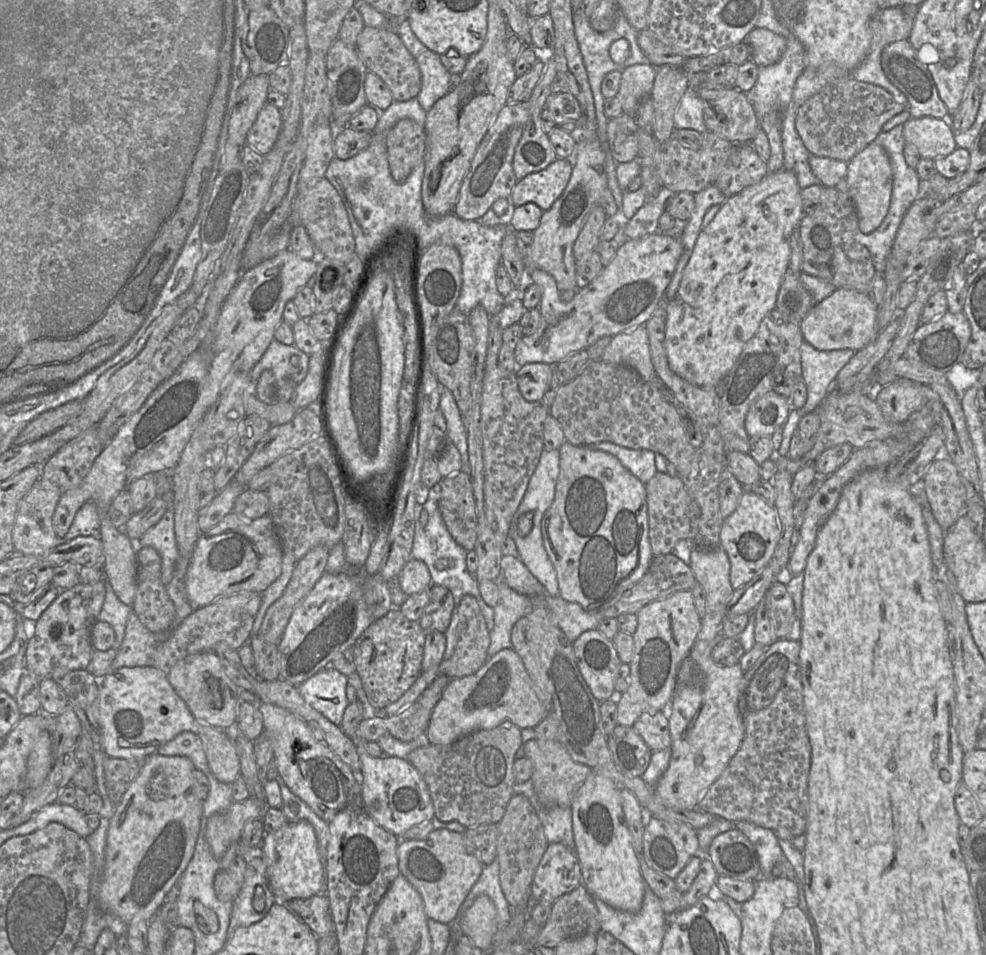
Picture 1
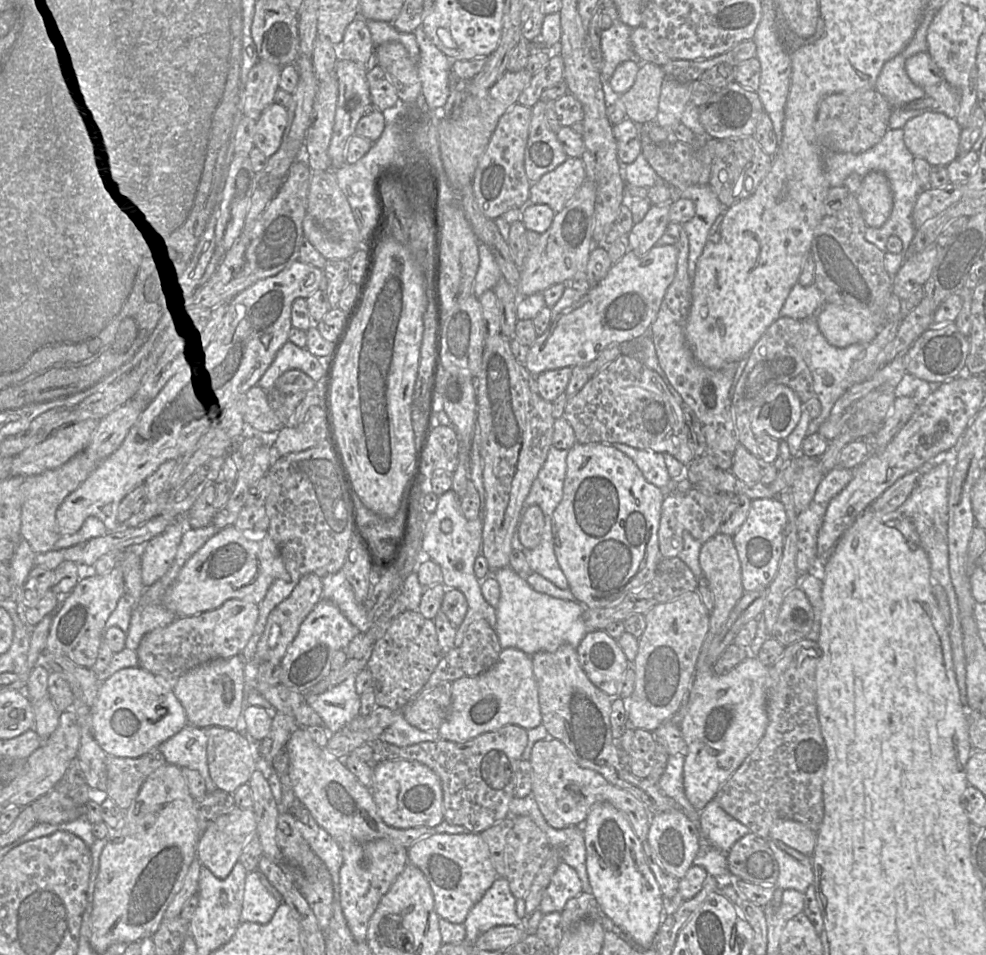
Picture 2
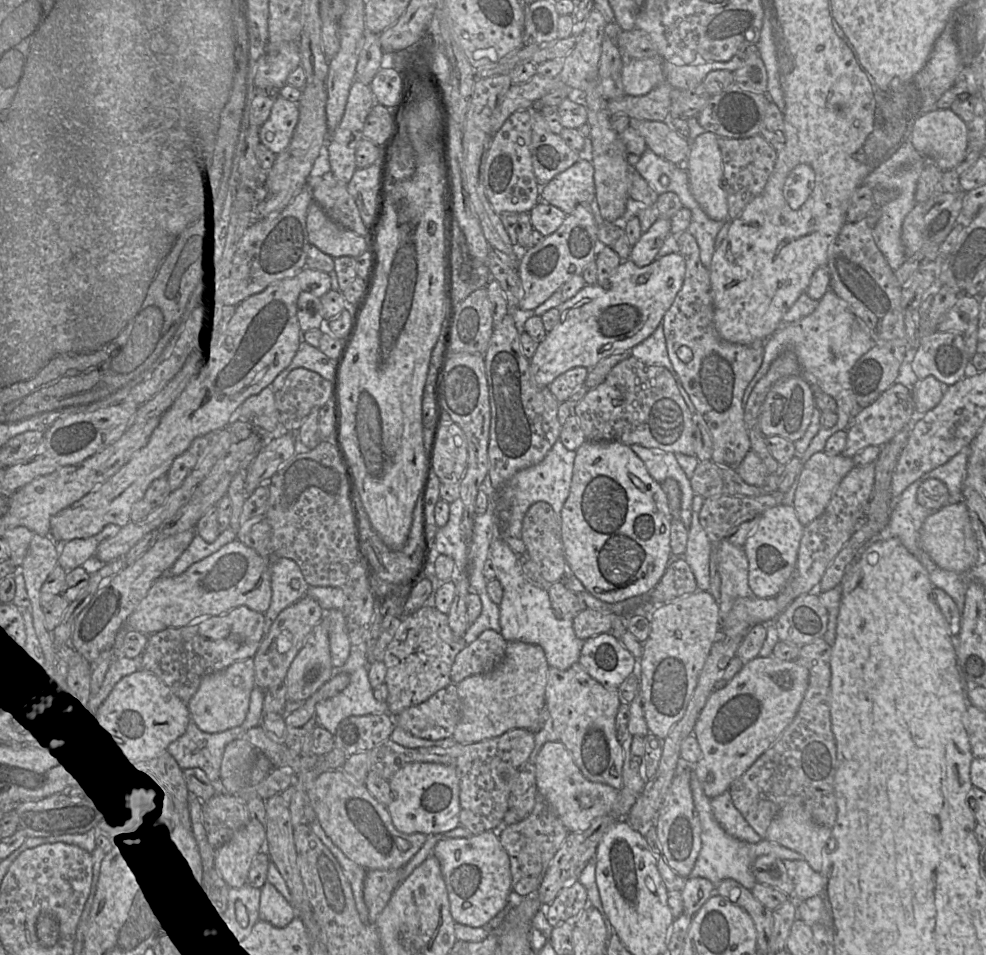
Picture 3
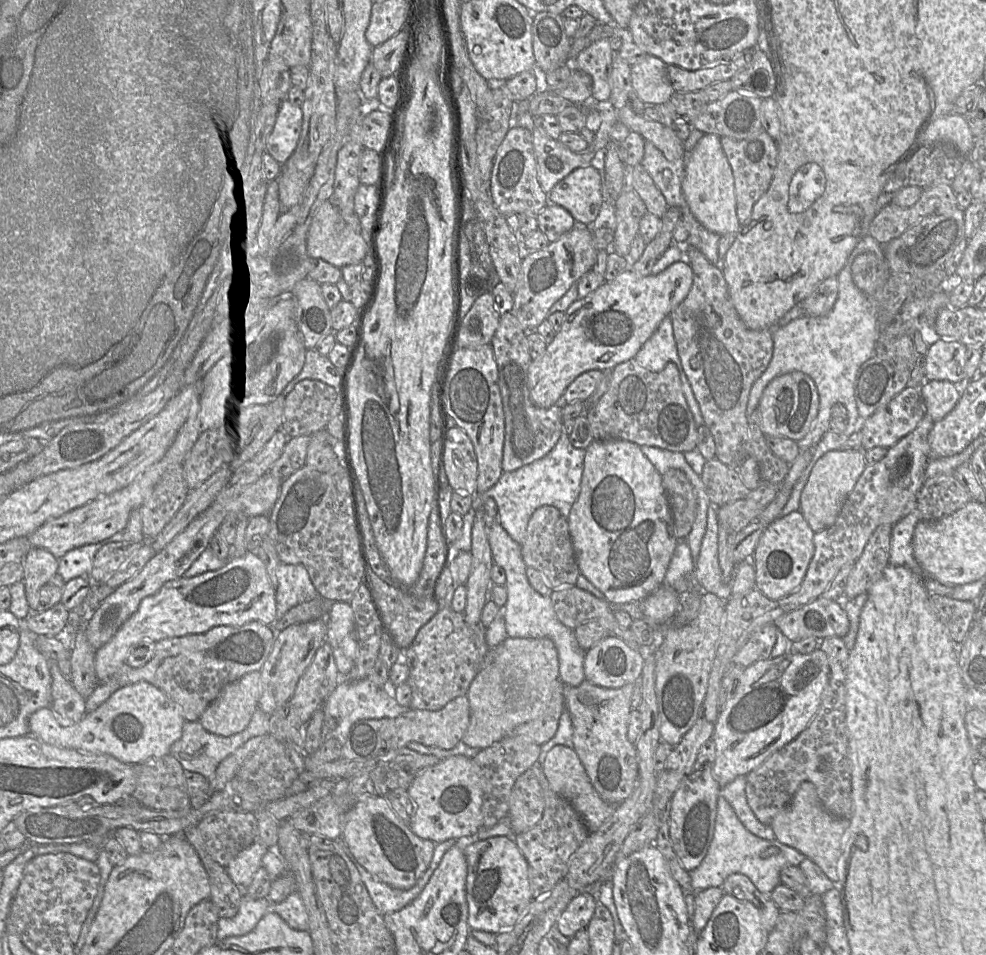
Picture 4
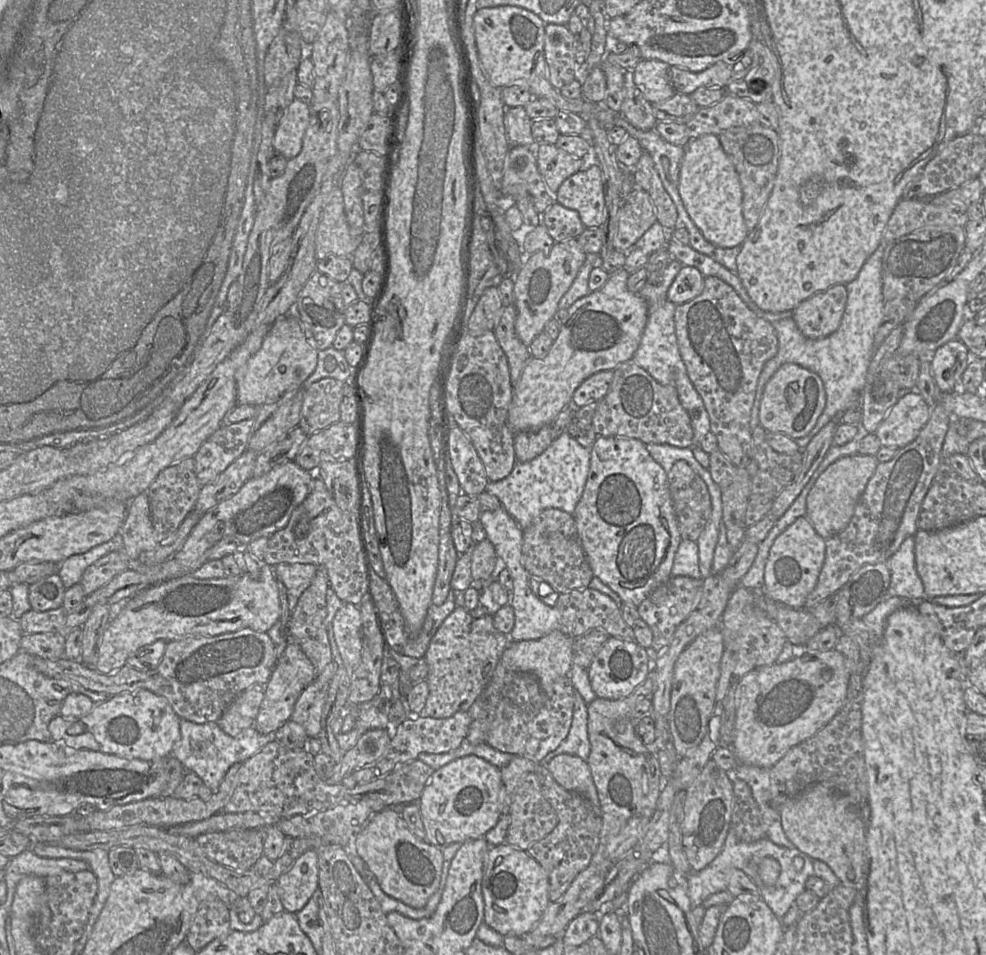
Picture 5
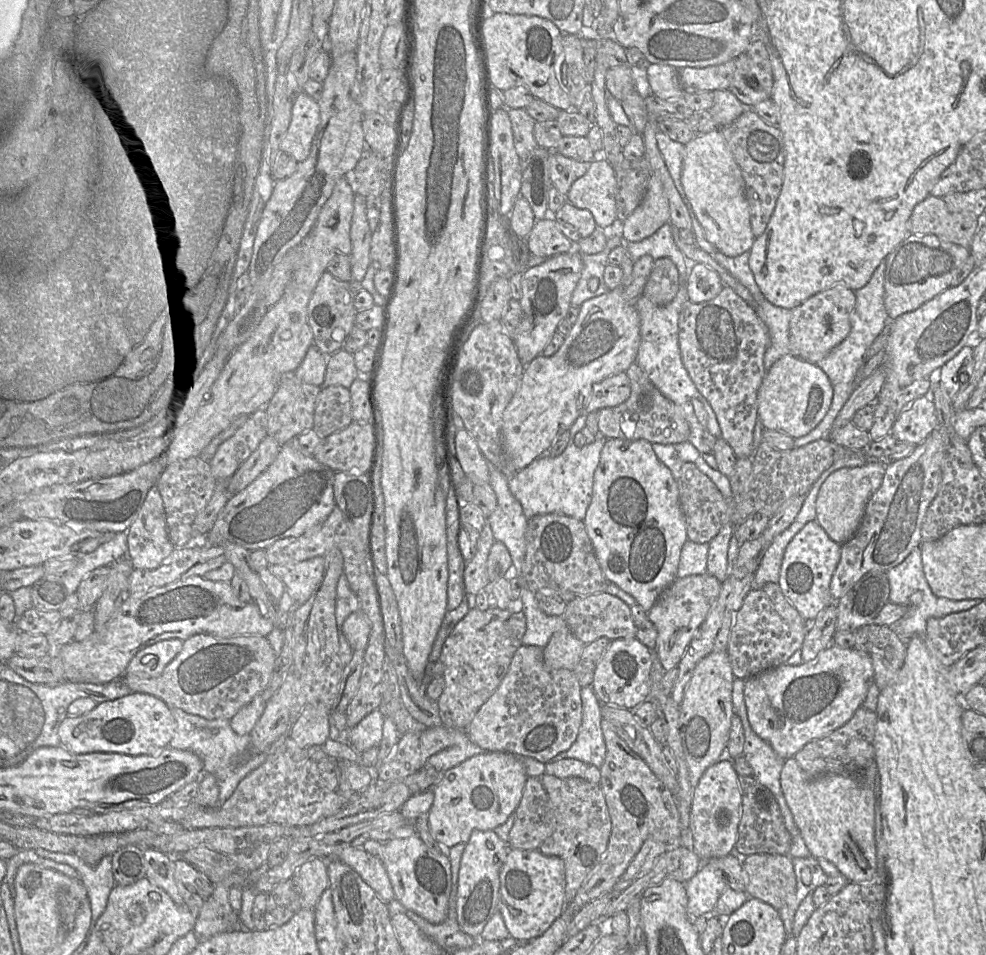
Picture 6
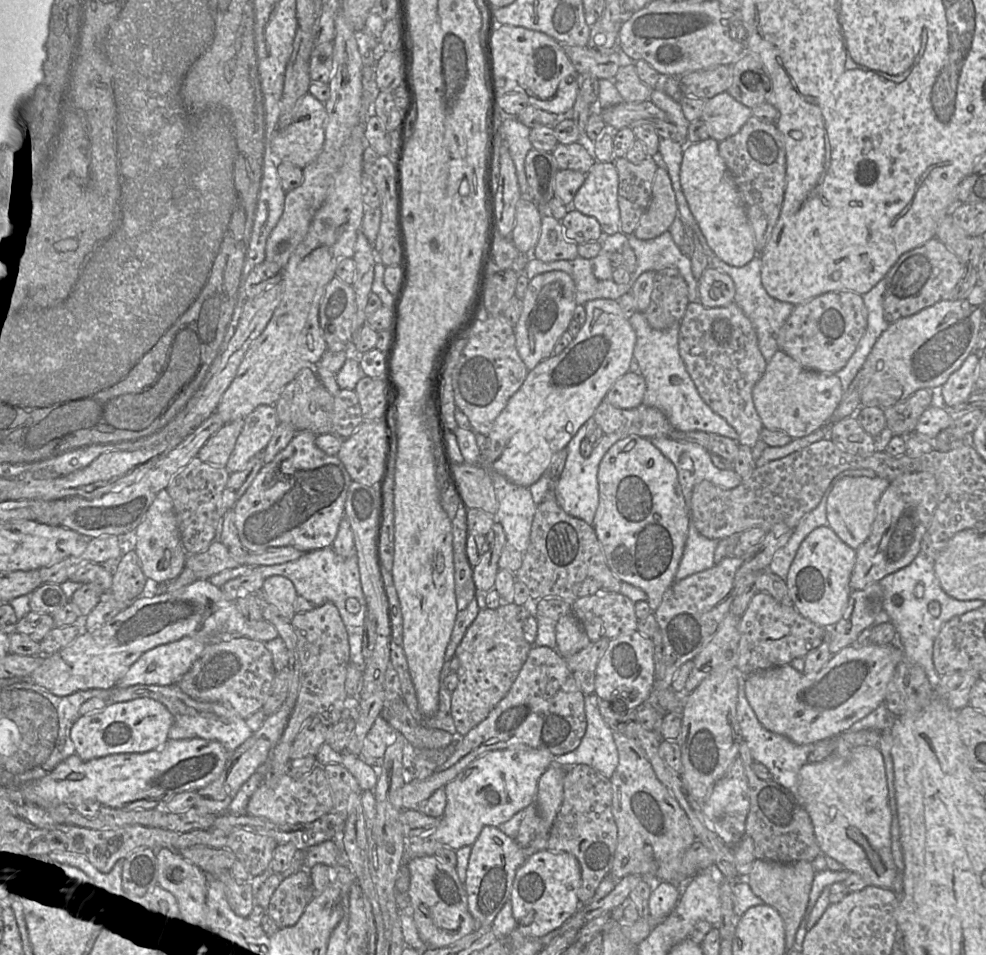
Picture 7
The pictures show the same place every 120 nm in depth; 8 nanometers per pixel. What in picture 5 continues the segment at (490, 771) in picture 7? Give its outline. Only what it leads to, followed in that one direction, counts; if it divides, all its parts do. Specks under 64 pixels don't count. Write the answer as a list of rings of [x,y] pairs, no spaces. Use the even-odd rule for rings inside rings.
[[[476,755],[458,758],[434,770],[417,804],[426,842],[441,850],[453,843],[484,837],[510,808],[500,768]]]

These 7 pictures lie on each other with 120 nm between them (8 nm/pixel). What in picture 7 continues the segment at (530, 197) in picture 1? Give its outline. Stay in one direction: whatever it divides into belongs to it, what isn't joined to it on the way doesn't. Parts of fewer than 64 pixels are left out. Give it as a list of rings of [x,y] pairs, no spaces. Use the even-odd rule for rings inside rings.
[[[596,161],[585,175],[571,208],[594,217],[604,235],[620,231],[618,173],[613,162]]]

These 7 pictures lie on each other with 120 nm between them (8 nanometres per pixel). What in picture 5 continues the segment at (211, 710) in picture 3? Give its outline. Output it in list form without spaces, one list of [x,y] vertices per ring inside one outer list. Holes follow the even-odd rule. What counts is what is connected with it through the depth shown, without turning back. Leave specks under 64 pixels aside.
[[[255,684],[240,693],[217,719],[217,725],[231,737],[254,725],[265,695],[265,685]]]

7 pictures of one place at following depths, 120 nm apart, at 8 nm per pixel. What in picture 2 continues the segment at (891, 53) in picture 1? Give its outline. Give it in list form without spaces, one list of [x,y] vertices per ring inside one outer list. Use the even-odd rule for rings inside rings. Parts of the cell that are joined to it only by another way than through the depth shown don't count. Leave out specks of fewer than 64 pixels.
[[[927,52],[917,53],[905,62],[909,78],[934,100],[930,111],[955,119],[960,110],[961,93],[949,84],[941,69]]]

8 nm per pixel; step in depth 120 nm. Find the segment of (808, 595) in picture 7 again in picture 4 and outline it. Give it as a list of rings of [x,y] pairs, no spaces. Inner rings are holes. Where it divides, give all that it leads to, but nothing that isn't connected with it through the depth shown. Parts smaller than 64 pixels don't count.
[[[800,511],[780,516],[769,524],[751,558],[755,570],[756,588],[772,600],[795,592],[803,582],[815,552],[814,534]]]

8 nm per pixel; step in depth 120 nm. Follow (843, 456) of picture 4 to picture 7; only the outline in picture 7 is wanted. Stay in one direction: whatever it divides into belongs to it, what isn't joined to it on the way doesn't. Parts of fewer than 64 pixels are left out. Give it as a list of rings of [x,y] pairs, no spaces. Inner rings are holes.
[[[845,476],[834,483],[826,504],[828,526],[852,549],[858,549],[869,537],[877,504],[889,483],[880,477],[867,476]]]

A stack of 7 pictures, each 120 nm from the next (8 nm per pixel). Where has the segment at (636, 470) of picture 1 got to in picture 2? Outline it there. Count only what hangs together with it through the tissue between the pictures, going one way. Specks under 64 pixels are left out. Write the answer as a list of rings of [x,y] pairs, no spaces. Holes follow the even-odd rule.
[[[621,443],[608,445],[611,445],[631,458],[649,483],[657,486],[666,494],[675,491],[676,483],[669,475],[663,453],[637,449]]]

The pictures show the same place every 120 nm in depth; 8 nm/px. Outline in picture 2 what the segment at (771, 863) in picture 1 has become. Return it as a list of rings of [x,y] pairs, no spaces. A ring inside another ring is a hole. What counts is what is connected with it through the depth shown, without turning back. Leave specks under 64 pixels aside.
[[[767,839],[779,865],[779,876],[775,888],[793,889],[803,894],[809,886],[814,885],[813,866],[806,866],[781,850],[775,841]]]

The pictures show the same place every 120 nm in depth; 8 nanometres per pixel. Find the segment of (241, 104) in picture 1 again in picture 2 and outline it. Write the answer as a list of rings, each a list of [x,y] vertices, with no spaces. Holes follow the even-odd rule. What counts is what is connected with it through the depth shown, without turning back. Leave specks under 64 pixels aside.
[[[259,60],[247,75],[242,99],[242,114],[258,119],[262,111],[274,102],[281,67]]]

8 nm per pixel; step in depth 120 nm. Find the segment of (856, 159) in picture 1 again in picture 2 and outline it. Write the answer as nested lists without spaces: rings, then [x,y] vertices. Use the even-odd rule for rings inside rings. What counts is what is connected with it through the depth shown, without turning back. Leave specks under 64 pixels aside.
[[[878,171],[869,172],[862,177],[855,196],[866,226],[881,227],[893,206],[893,193],[887,177]]]

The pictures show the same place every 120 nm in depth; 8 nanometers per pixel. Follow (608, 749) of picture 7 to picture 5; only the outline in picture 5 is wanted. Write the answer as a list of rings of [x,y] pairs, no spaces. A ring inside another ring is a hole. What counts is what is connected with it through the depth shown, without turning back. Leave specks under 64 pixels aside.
[[[574,689],[575,703],[573,718],[567,737],[552,752],[548,753],[540,762],[545,765],[559,754],[572,754],[587,761],[591,744],[588,736],[588,704],[584,698]]]

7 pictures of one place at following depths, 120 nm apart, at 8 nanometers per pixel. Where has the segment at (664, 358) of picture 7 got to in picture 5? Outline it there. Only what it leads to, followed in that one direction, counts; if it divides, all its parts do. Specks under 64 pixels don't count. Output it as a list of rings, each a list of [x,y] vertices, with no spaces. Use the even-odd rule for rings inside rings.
[[[672,259],[664,271],[661,282],[658,284],[646,282],[638,293],[647,303],[648,318],[640,345],[632,360],[660,384],[671,385],[676,388],[680,403],[688,412],[691,419],[694,431],[694,446],[699,446],[703,437],[708,432],[711,432],[710,419],[704,402],[693,386],[685,363],[680,355],[674,318],[677,305],[667,298],[668,289],[682,267],[683,265],[678,260]]]

